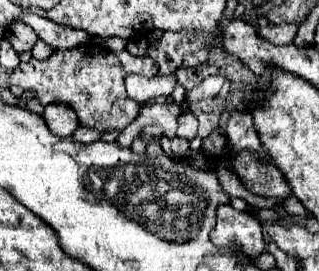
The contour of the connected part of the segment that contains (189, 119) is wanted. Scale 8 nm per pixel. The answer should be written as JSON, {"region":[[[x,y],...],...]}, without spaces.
{"region":[[[187,111],[185,115],[179,117],[179,129],[177,129],[177,137],[185,137],[185,139],[193,139],[197,135],[197,119],[191,111]]]}

